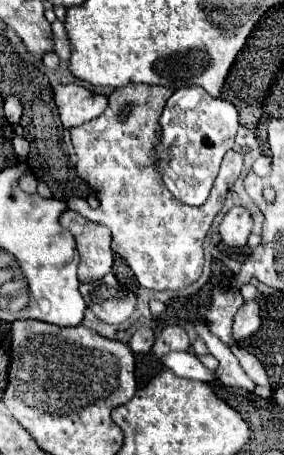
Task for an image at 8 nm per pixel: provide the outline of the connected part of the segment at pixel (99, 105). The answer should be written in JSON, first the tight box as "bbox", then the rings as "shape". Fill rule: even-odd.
{"bbox":[54,84,108,128],"shape":[[[60,84],[54,90],[54,100],[62,124],[66,128],[84,124],[96,116],[100,116],[106,106],[108,98],[102,94],[94,94],[92,90],[80,84]]]}

